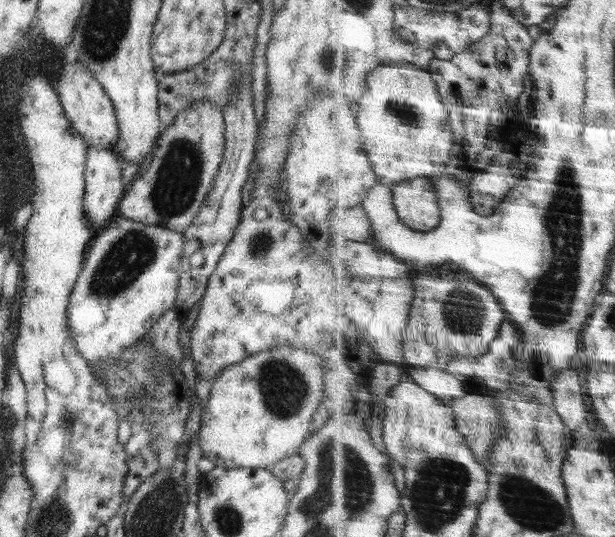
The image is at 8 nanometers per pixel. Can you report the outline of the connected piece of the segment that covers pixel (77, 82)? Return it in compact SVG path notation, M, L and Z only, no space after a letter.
M80 62L66 63L56 81L56 88L60 104L66 118L82 135L88 147L102 147L114 150L119 137L114 105L106 94L104 87L93 77L93 74Z

